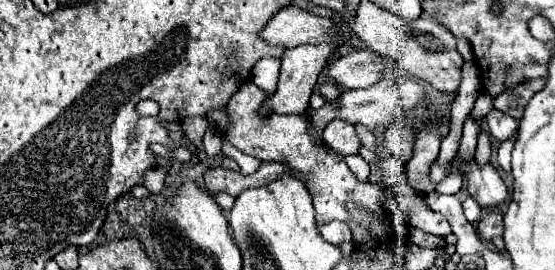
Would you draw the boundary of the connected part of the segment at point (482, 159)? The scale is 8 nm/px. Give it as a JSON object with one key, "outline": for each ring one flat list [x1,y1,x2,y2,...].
{"outline":[[479,127,479,135,477,135,477,163,479,165,485,165,489,159,491,159,491,139,489,135]]}

